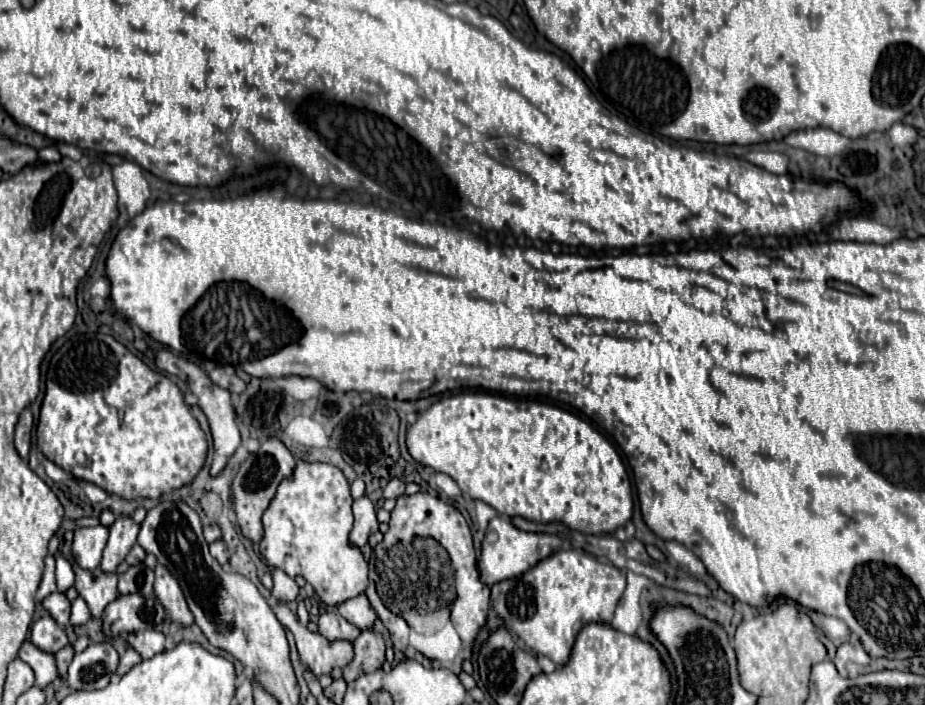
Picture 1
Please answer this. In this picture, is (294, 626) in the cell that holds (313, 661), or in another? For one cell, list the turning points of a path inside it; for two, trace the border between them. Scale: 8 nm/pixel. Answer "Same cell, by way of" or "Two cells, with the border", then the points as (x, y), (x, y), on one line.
Same cell, by way of (307, 645)

